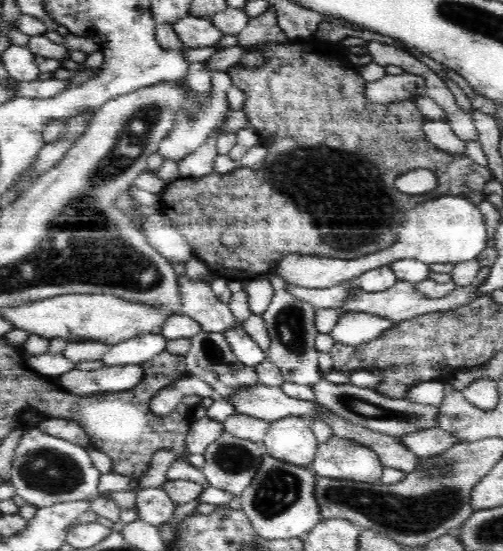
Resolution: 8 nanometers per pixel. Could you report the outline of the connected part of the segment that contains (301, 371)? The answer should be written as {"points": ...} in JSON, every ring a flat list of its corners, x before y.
{"points":[[268,272,268,278,272,282,274,296,262,314,270,337,267,358,280,369,284,380,314,388,323,378,317,363,320,352,315,347,315,338,319,333,315,325,317,308,290,294,282,276]]}

